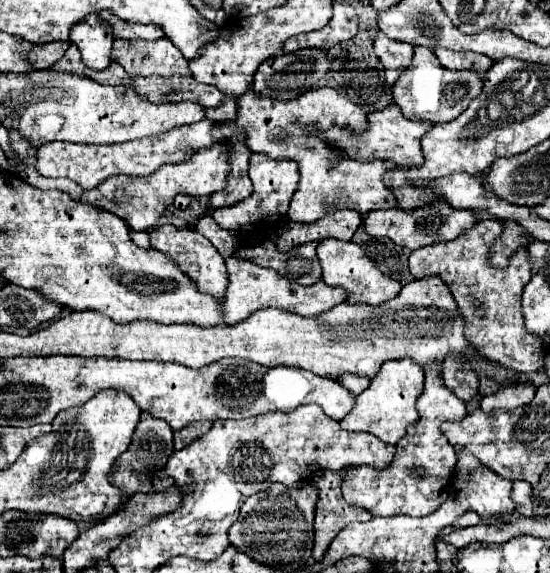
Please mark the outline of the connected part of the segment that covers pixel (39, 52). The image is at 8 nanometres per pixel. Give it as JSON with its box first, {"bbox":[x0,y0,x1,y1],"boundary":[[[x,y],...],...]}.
{"bbox":[27,41,69,69],"boundary":[[[63,41],[35,45],[33,51],[27,55],[27,63],[31,63],[35,69],[49,69],[65,55],[67,47],[69,47],[69,43],[63,43]]]}

